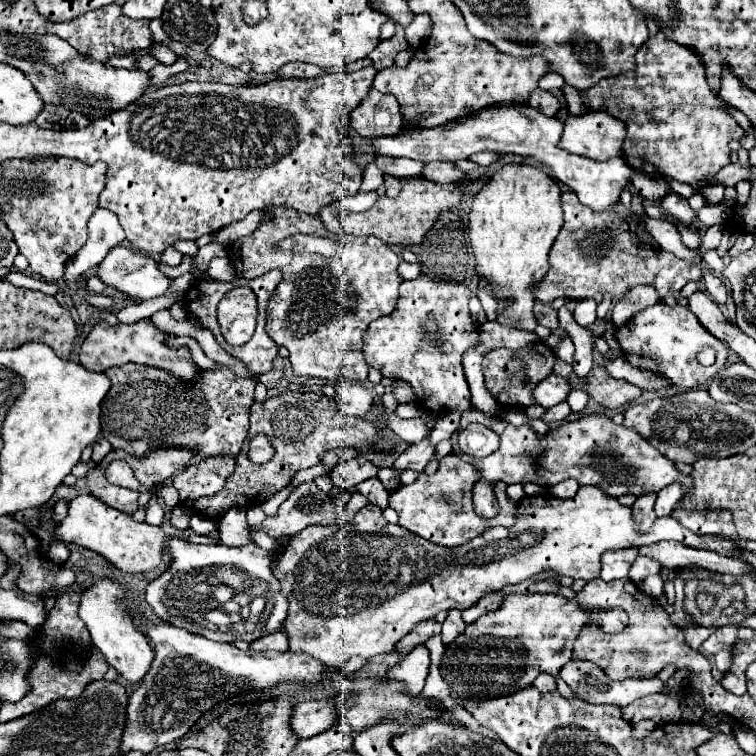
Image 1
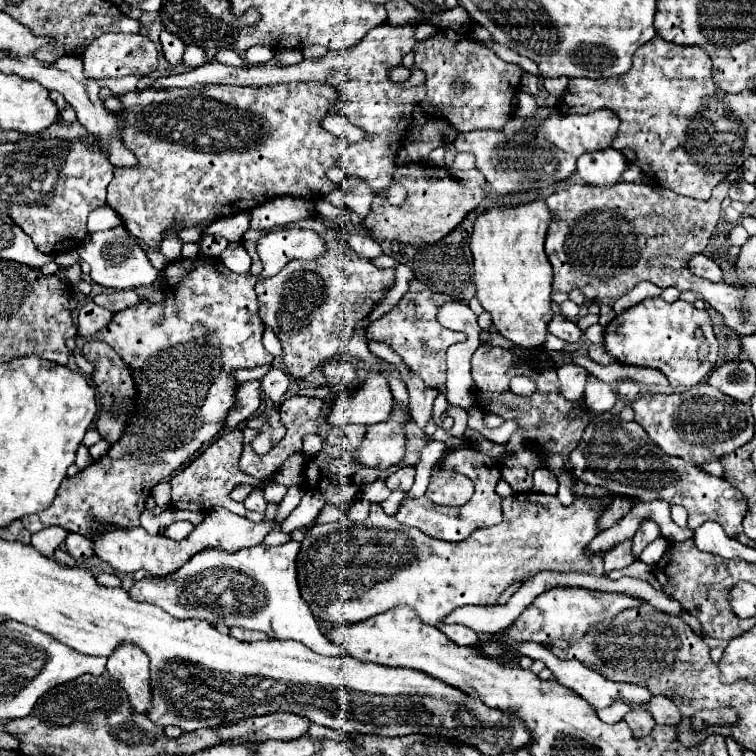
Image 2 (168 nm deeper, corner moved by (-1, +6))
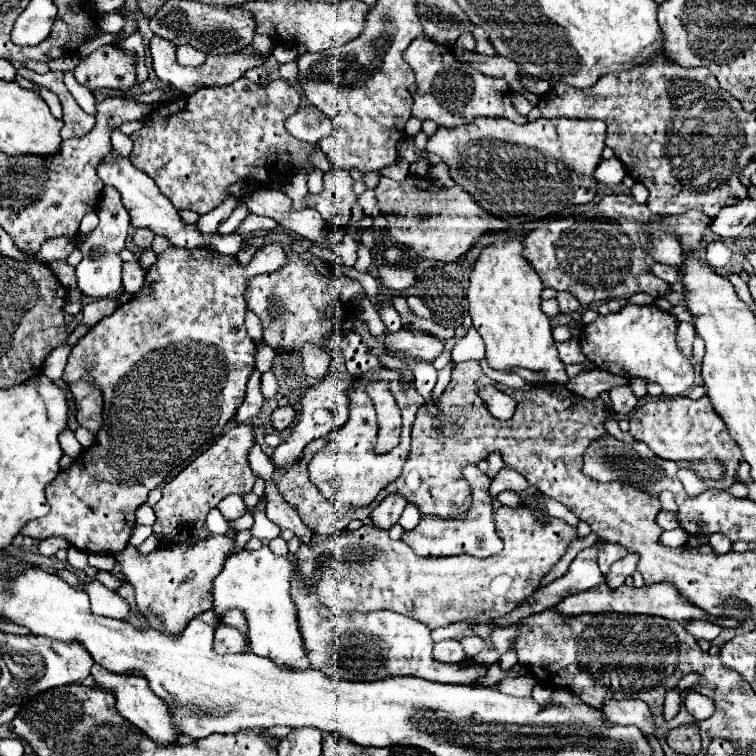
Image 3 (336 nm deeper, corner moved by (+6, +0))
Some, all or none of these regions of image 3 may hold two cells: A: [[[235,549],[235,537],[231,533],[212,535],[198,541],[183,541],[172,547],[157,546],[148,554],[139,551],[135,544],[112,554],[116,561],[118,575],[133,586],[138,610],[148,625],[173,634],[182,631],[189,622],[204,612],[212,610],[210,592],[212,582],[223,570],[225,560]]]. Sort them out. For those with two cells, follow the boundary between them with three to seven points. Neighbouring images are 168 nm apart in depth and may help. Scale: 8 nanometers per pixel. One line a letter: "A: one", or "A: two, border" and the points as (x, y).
A: one

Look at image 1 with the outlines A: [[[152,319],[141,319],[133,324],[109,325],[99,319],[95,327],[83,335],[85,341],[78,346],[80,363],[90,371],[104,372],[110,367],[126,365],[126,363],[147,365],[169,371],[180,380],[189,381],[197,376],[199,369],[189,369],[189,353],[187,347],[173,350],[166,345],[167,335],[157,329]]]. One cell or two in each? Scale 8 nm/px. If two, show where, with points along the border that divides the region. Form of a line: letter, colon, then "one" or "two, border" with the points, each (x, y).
A: one

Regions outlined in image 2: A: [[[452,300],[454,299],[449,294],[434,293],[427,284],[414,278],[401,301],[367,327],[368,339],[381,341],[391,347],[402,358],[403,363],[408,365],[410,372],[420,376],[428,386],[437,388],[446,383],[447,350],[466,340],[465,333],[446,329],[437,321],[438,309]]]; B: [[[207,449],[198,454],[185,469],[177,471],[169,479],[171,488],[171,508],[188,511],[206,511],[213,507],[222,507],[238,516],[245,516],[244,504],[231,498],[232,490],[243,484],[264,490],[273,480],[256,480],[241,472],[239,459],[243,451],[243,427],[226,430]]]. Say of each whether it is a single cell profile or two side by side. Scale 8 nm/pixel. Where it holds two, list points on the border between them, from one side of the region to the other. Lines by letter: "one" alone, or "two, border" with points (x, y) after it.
A: one
B: one

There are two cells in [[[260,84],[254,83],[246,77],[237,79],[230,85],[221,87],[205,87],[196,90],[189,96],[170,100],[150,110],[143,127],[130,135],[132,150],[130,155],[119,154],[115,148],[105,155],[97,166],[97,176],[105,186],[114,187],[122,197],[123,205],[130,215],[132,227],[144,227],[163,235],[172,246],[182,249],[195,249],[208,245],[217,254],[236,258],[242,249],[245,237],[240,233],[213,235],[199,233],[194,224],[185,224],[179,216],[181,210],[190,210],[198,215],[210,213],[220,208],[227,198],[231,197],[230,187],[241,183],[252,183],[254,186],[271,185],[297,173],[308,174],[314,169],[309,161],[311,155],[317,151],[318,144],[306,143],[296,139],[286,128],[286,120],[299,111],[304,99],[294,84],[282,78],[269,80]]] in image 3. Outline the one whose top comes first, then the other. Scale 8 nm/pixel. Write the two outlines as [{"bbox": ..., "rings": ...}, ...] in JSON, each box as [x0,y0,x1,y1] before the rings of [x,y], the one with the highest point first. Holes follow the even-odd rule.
[{"bbox":[128,76,318,216],"rings":[[[244,76],[234,81],[234,83],[230,83],[230,85],[200,88],[196,90],[196,93],[189,96],[183,96],[183,98],[177,98],[176,100],[170,100],[169,102],[158,105],[157,108],[150,110],[150,113],[146,116],[145,123],[143,123],[143,127],[130,135],[132,150],[130,155],[128,155],[129,160],[131,160],[131,163],[135,167],[149,174],[149,177],[155,181],[161,193],[171,201],[171,204],[173,204],[175,209],[178,209],[178,212],[181,210],[190,210],[198,213],[200,216],[210,213],[215,208],[220,208],[222,203],[231,197],[231,192],[229,192],[230,187],[236,186],[236,184],[247,182],[254,184],[255,187],[271,185],[273,183],[279,183],[279,181],[284,182],[291,175],[295,175],[295,172],[308,174],[314,169],[313,163],[309,159],[317,151],[318,144],[312,142],[306,143],[303,140],[296,139],[288,133],[286,128],[286,120],[290,119],[291,115],[295,115],[296,111],[299,111],[304,99],[294,84],[284,81],[282,78],[274,81],[269,80],[266,82],[268,85],[264,85],[264,83],[254,83]]]},{"bbox":[97,148,245,258],"rings":[[[115,148],[105,155],[97,166],[97,176],[101,178],[101,182],[105,186],[114,187],[122,197],[123,205],[130,215],[130,224],[132,227],[144,227],[147,230],[155,232],[157,235],[163,235],[172,246],[182,249],[195,249],[208,245],[217,254],[225,255],[230,258],[236,258],[239,250],[242,249],[242,241],[245,237],[240,233],[231,233],[230,235],[220,235],[217,232],[213,235],[203,235],[199,233],[194,224],[185,224],[179,216],[178,209],[173,207],[171,201],[161,193],[161,190],[155,184],[155,181],[149,177],[148,173],[141,171],[135,167],[128,156],[119,154]]]}]

